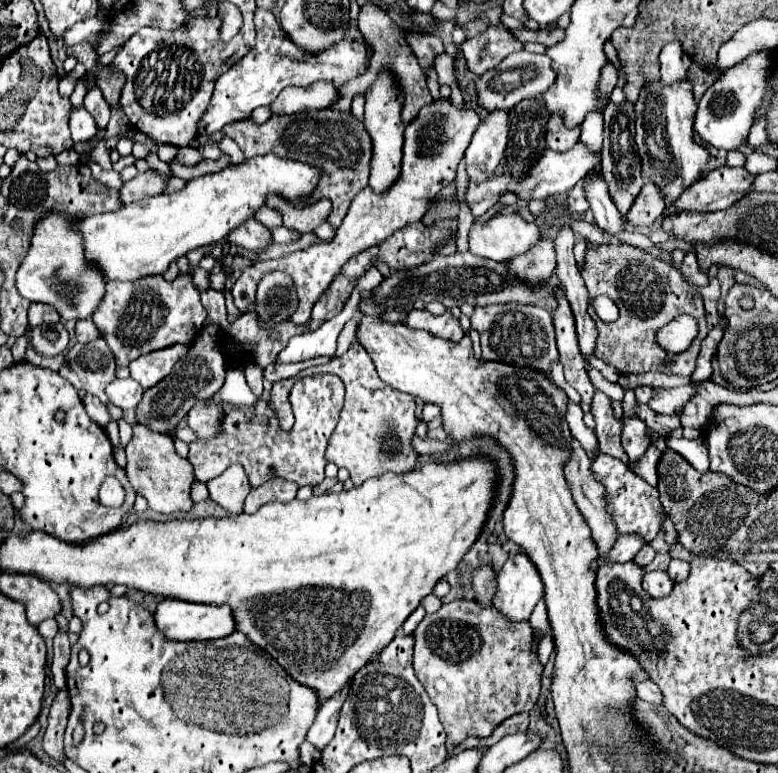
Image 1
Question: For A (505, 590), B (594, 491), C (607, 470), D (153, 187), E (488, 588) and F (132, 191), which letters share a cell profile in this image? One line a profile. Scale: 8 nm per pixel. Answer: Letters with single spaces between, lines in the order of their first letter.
A
B
C
D F
E

